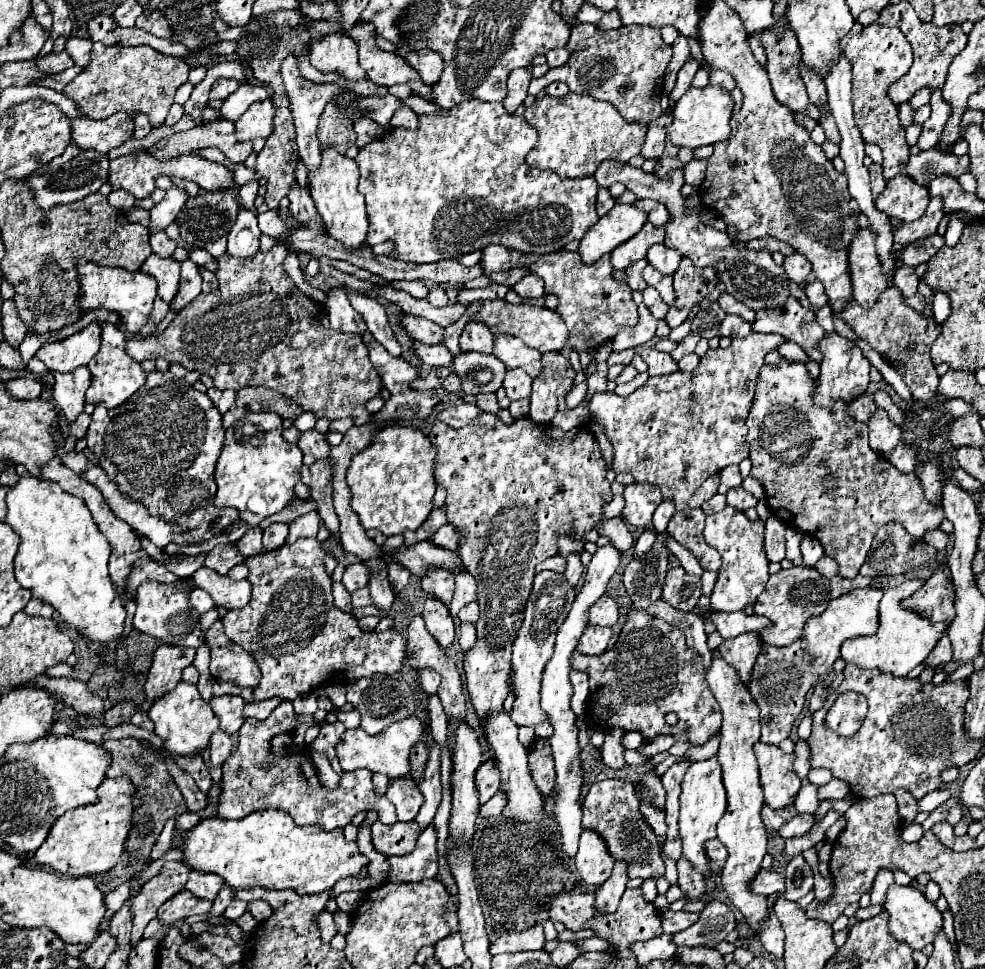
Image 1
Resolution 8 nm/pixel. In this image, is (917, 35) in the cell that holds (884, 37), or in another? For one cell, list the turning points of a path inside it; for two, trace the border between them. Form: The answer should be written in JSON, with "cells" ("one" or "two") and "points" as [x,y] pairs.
{"cells":"two","points":[[875,23],[882,26],[900,27],[900,30],[906,35],[913,52],[913,62],[910,69],[897,82],[894,82],[887,92]]}

